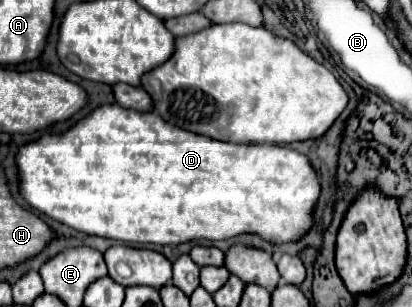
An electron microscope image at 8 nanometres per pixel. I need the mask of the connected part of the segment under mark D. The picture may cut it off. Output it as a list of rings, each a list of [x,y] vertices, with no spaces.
[[[107,104],[107,106],[93,110],[87,118],[83,118],[79,124],[75,124],[71,130],[63,134],[45,134],[35,142],[25,144],[17,154],[17,166],[19,166],[19,176],[21,176],[21,194],[33,208],[71,226],[73,230],[111,238],[111,240],[133,242],[133,244],[161,244],[161,246],[175,244],[177,246],[177,244],[191,242],[191,240],[227,240],[239,234],[255,234],[271,244],[297,242],[313,228],[313,210],[321,196],[319,174],[311,166],[309,158],[297,150],[291,150],[287,146],[231,146],[229,142],[203,138],[199,134],[191,134],[187,130],[171,126],[155,112],[127,110],[119,104]]]

